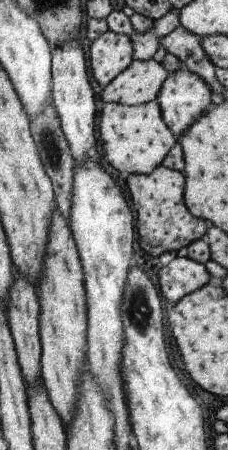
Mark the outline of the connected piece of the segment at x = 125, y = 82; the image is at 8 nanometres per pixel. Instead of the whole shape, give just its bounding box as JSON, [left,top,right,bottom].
[102,59,169,106]

